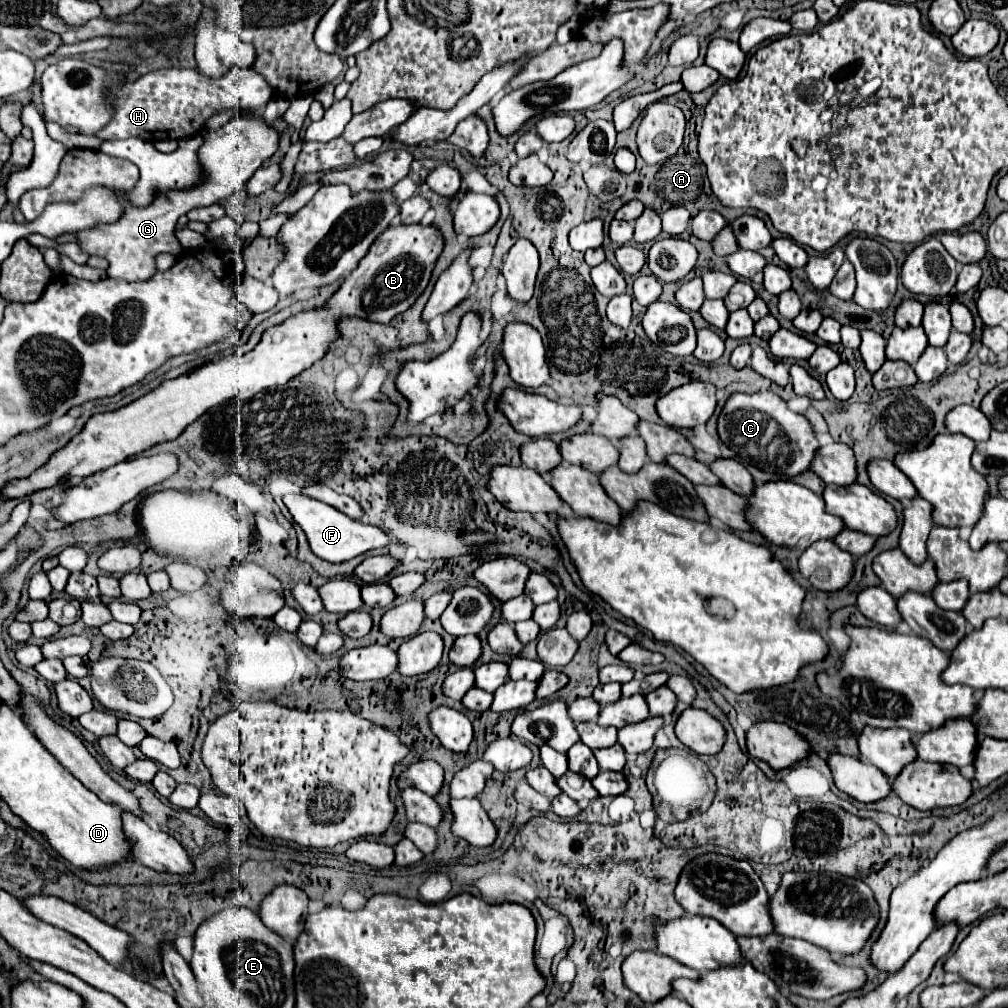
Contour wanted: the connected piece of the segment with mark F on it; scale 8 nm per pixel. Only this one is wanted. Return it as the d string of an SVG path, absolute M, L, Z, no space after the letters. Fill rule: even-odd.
M290 493L284 497L284 505L288 507L292 519L302 527L302 531L306 533L306 539L310 543L310 549L314 555L318 555L320 559L326 559L330 563L342 563L348 561L356 555L362 555L370 549L378 549L378 547L390 547L394 543L400 545L400 541L392 541L382 529L374 527L374 525L364 525L356 519L350 519L348 515L340 513L338 509L322 503L322 501L314 501L312 497L300 495L300 493Z

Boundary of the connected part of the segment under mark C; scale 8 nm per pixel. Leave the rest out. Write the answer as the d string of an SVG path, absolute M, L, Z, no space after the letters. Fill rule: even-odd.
M772 391L732 395L718 419L718 433L720 439L738 455L738 459L780 477L796 477L808 471L820 447L810 421L804 415L790 411Z

